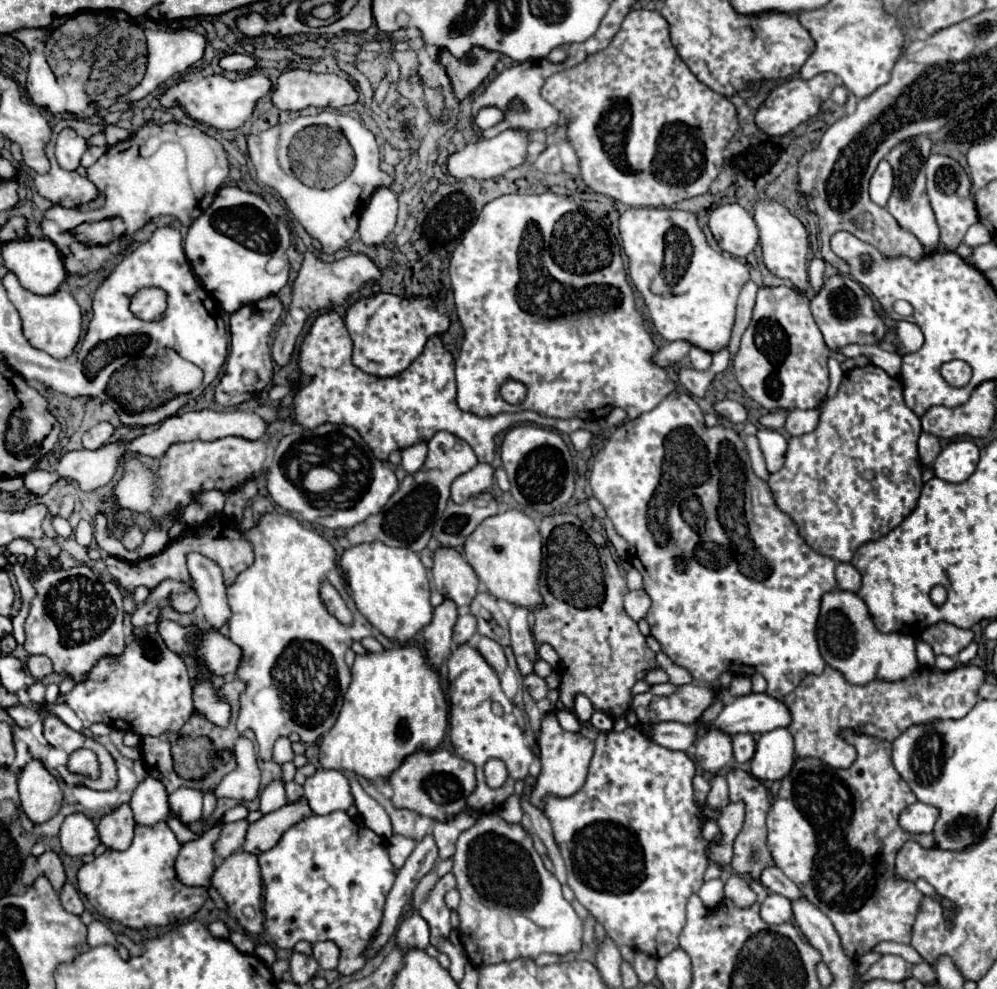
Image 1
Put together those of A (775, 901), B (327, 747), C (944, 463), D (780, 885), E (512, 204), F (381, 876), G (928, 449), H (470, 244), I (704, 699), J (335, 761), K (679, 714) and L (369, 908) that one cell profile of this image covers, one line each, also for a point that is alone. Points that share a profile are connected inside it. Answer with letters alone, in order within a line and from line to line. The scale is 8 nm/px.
A
B J
C
D
E H
F L
G
I K

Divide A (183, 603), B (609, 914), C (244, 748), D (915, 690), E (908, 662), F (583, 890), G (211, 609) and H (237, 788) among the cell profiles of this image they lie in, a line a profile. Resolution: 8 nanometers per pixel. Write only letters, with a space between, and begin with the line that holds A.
A
B F
C H
D
E
G

